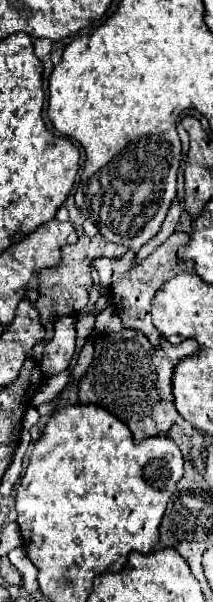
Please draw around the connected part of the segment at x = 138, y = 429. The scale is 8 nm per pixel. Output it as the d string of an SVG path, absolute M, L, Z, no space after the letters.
M121 329L117 333L101 333L95 337L95 357L87 375L79 381L79 401L95 403L127 423L135 443L145 437L163 435L177 417L171 393L171 375L179 359L195 355L197 341L187 339L179 345L163 339L161 347L153 347L151 341L137 329Z

